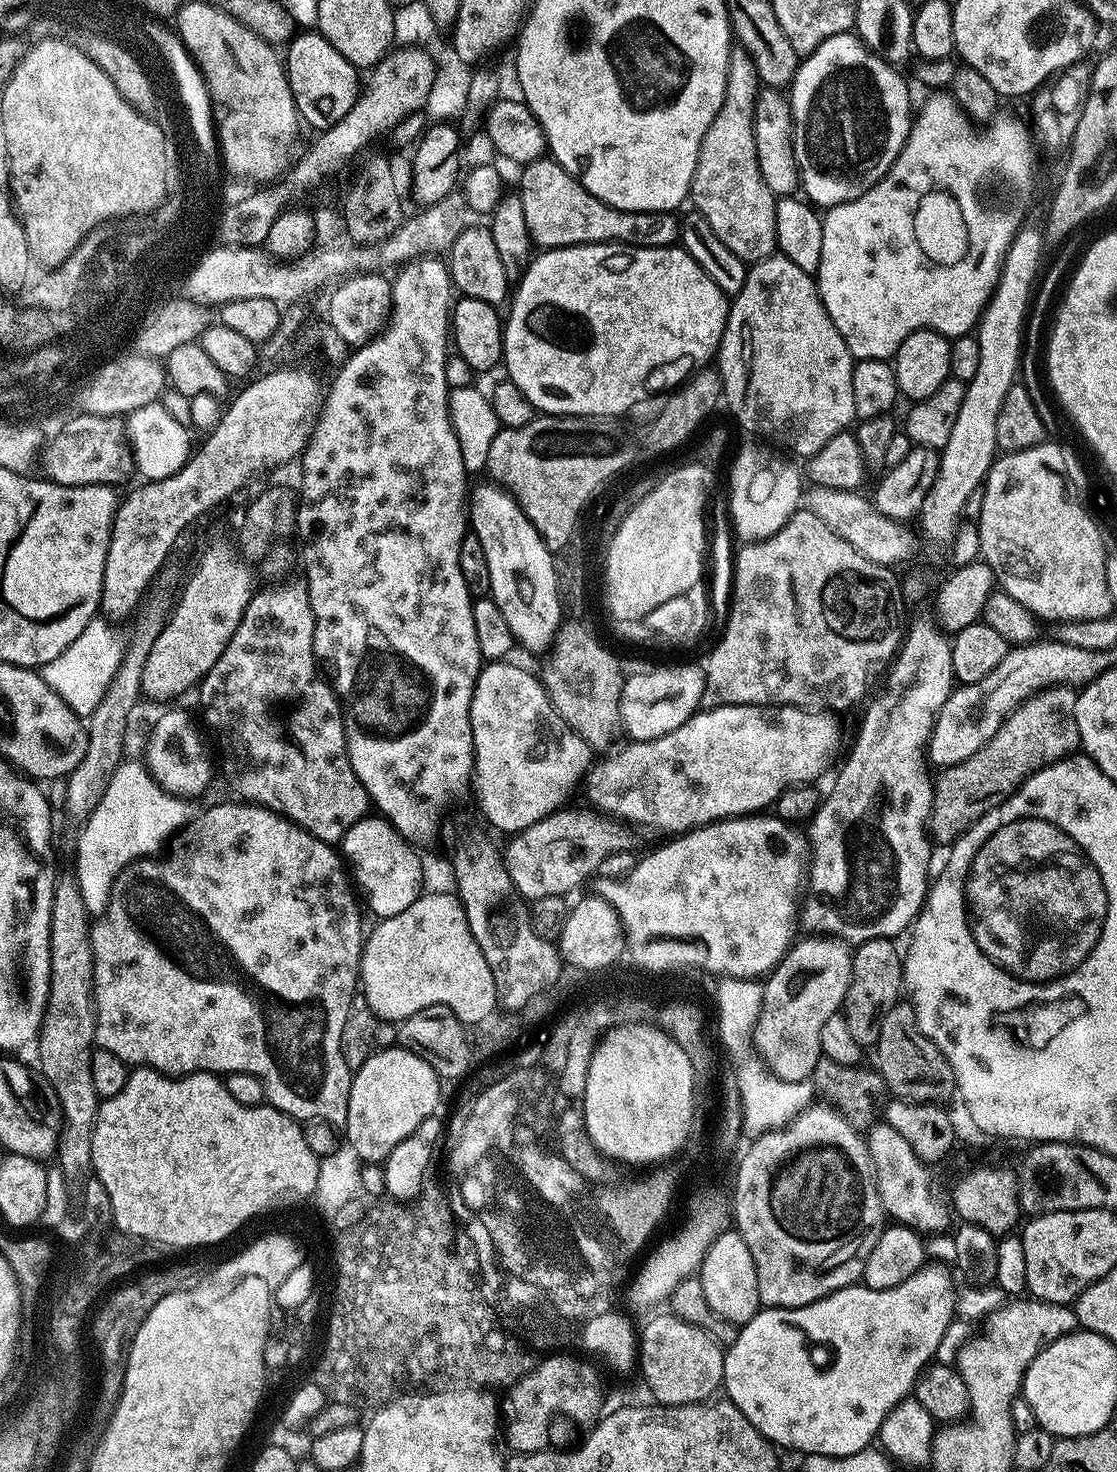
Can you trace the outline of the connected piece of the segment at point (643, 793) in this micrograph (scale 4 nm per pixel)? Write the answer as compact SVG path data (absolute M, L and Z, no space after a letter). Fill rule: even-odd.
M723 704L720 708L710 708L707 710L700 710L697 711L695 715L691 716L684 725L678 726L676 730L672 733L666 734L664 737L658 737L657 740L648 740L642 742L632 742L629 743L629 748L624 748L621 750L617 756L612 756L609 758L605 764L597 763L595 767L591 769L589 773L586 788L588 784L588 796L590 799L593 800L591 803L595 805L597 809L603 810L605 813L611 814L613 817L619 818L625 822L633 822L632 820L637 820L640 824L649 824L652 828L661 828L664 832L672 832L668 834L683 834L686 832L692 831L694 828L702 828L706 824L713 823L721 818L743 818L749 814L756 814L759 813L761 810L767 809L764 808L767 806L775 805L776 800L778 797L785 792L788 788L795 788L798 784L812 784L816 782L816 779L819 778L820 775L823 774L824 771L827 770L828 767L832 764L832 759L836 756L836 720L837 717L833 715L831 711L828 710L805 710L802 708L794 708L790 704L782 704L779 706L773 706L771 704Z

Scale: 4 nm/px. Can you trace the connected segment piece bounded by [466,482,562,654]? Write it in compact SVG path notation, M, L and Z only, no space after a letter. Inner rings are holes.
M495 483L480 484L471 489L470 507L466 515L471 531L476 533L478 542L482 542L482 550L486 554L486 562L490 562L490 598L502 610L506 622L510 626L510 634L514 634L517 645L528 652L547 653L556 639L556 631L562 623L562 607L557 592L554 553L542 542L538 530L526 518L526 514L518 506L518 502L503 488Z

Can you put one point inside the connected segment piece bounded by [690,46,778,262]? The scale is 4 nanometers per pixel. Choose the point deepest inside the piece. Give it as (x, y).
(727, 187)

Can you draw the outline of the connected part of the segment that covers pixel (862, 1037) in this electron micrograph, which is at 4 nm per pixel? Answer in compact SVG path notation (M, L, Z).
M874 938L859 945L852 954L852 981L844 999L842 1015L846 1026L850 1026L850 1034L854 1037L854 1042L858 1042L865 1050L871 1049L878 1042L878 1034L882 1030L882 1022L886 1014L890 1014L893 1006L901 1003L902 1000L904 961L901 949L896 949L896 943L897 941L892 938Z

